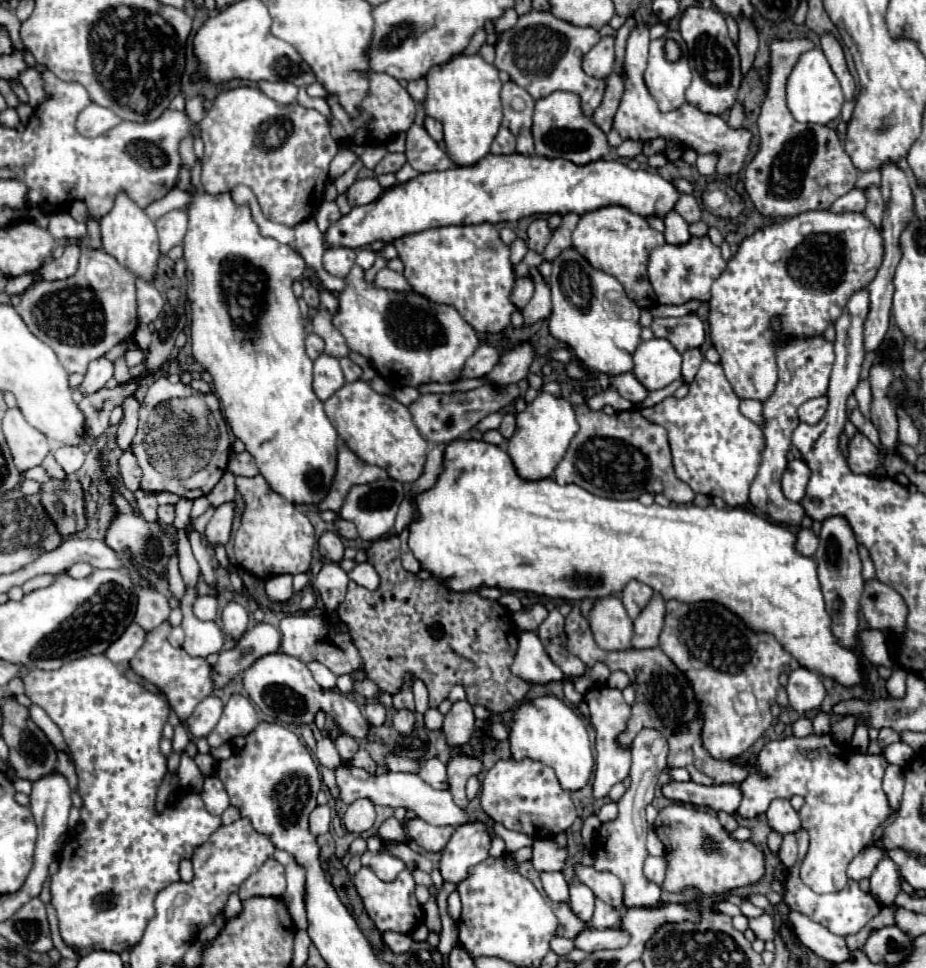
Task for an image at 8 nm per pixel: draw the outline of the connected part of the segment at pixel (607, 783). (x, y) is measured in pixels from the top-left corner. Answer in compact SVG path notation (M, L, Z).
M595 685L593 689L589 689L589 693L585 695L585 701L589 705L591 725L595 727L595 751L597 751L595 779L593 779L593 799L603 799L611 791L611 787L615 783L629 777L631 753L629 753L629 749L617 747L615 737L617 737L619 731L625 729L625 723L627 723L631 707L623 701L619 689L611 689L611 687L605 687L605 685Z

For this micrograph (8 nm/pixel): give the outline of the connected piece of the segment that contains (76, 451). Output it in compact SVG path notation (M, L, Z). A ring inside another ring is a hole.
M65 445L65 447L59 447L53 455L55 455L57 463L59 463L69 475L73 475L77 469L81 469L87 453L85 453L85 449L81 449L81 447L69 447L69 445Z

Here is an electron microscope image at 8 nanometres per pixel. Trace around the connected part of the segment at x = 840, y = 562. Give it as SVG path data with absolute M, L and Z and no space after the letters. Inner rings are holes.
M827 517L823 521L823 529L819 533L819 547L815 551L815 561L819 565L819 581L825 595L827 611L833 619L833 633L843 647L855 645L855 635L859 629L859 599L863 591L863 577L861 577L861 559L857 553L857 541L853 535L851 525L845 517Z

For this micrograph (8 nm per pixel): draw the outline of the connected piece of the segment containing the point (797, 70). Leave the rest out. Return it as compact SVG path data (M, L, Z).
M819 47L811 49L809 53L803 53L797 59L797 65L793 67L789 81L787 81L787 107L793 113L793 117L801 123L821 123L827 125L835 121L841 115L841 105L845 103L841 85L831 71L823 51Z

